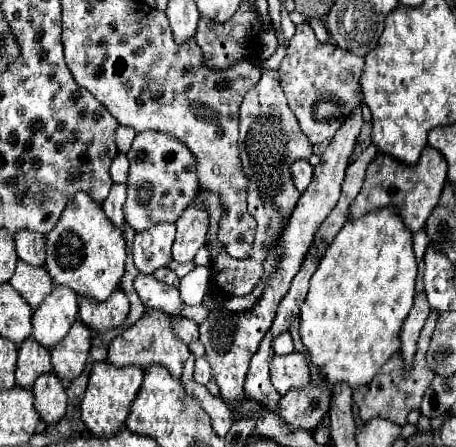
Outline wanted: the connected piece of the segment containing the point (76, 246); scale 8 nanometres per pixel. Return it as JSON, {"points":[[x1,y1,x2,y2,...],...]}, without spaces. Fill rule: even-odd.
{"points":[[81,192,67,202,57,226,45,238,45,270,57,286,67,286,79,296,89,296,97,302,105,302,119,288,121,276,125,274,125,238,87,194]]}

